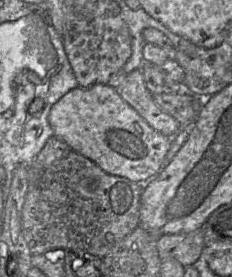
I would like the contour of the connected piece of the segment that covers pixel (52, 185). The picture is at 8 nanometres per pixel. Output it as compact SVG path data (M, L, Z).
M72 150L43 171L32 171L29 167L22 228L30 252L83 250L102 259L118 241L139 226L141 191L139 184L106 173Z

